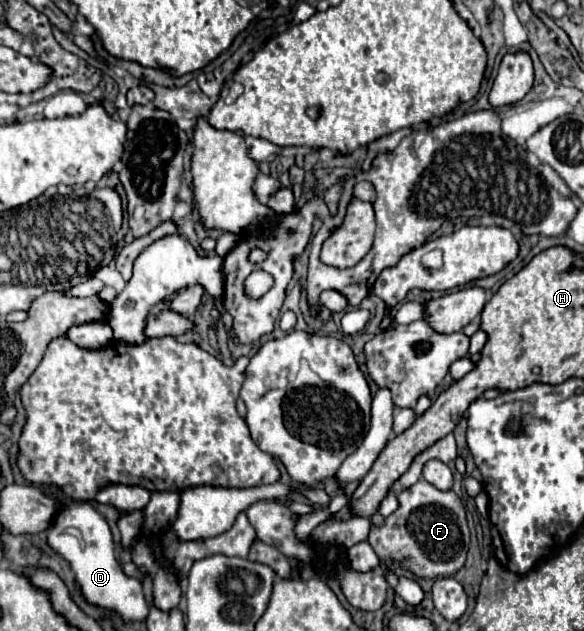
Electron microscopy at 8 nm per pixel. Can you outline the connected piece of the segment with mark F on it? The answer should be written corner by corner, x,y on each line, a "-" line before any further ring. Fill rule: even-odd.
421,478
411,488
397,494
397,500
399,500
399,508
391,516
385,518
383,526
375,526
371,523
368,542
377,552
379,560
387,566
389,566
389,560
399,562
403,568
407,568
409,572
413,572
419,578
441,578
441,576
455,574
465,564
467,548
469,548
469,528
467,528
467,520
465,520
465,508
461,504
459,496
453,490
443,492

